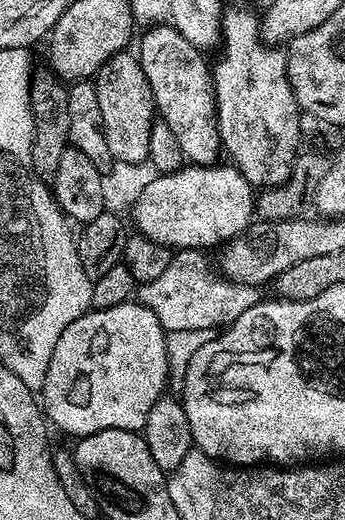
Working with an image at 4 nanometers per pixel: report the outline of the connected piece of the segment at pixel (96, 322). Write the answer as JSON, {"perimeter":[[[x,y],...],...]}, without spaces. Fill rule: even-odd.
{"perimeter":[[[128,301],[113,305],[113,309],[90,310],[77,317],[57,337],[53,357],[49,361],[49,373],[45,373],[45,385],[41,392],[41,403],[45,415],[67,435],[82,437],[105,429],[125,429],[142,432],[153,405],[164,398],[171,374],[169,357],[166,355],[167,331],[162,327],[153,309],[140,301]]]}

